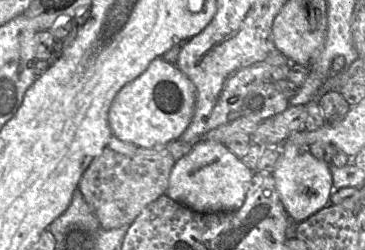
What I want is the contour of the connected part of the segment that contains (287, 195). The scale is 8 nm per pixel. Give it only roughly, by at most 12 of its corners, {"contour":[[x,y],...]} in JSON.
{"contour":[[285,141],[273,173],[290,221],[330,203],[329,165]]}

